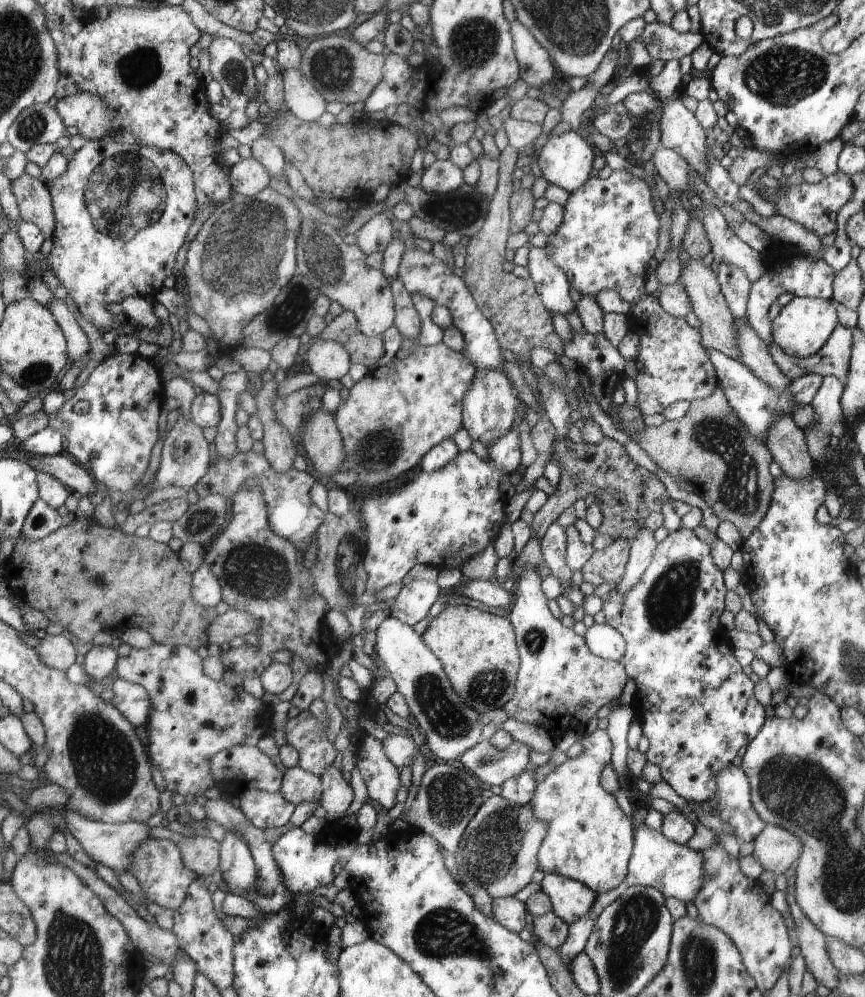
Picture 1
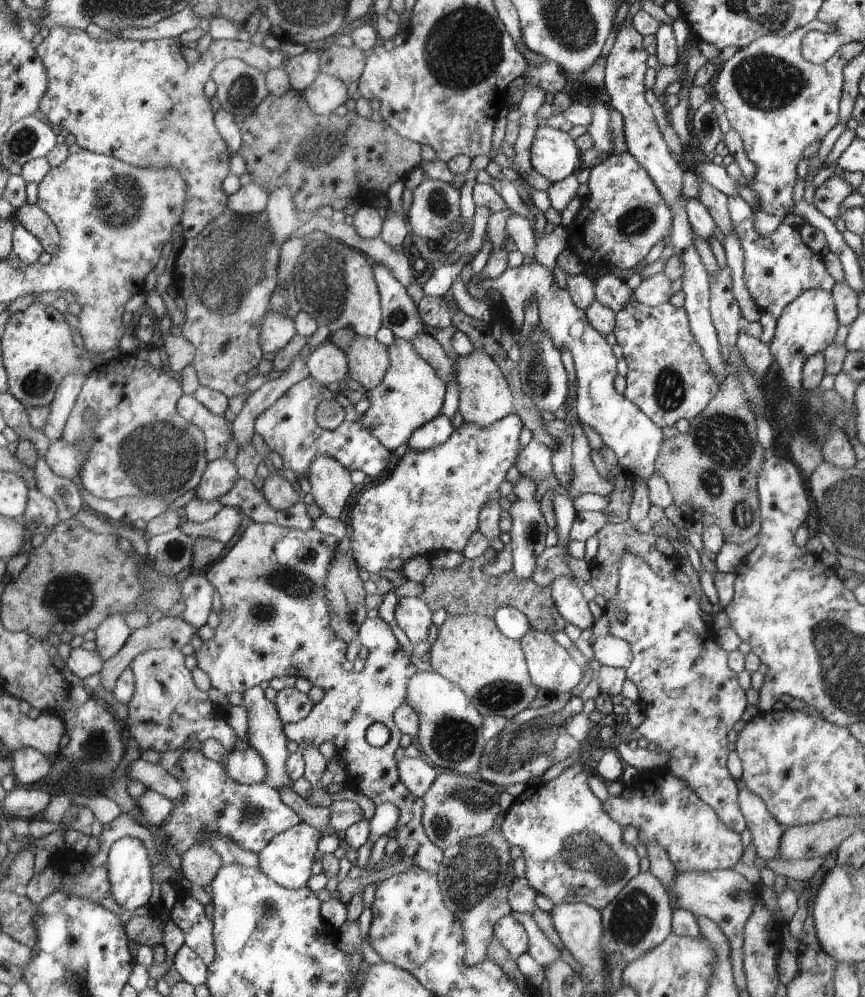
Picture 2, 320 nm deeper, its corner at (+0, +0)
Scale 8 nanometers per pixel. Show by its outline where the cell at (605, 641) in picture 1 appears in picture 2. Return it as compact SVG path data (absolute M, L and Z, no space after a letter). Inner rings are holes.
M614 635L598 639L592 644L595 660L607 667L627 669L632 662L631 646L625 640Z

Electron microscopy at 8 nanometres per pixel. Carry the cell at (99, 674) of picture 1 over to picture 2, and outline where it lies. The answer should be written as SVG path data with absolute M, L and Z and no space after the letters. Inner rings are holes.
M114 613L96 627L95 633L94 642L98 654L105 661L114 657L127 644L127 641L130 640L128 636L131 636L133 632L130 630L130 626L124 622L122 613Z

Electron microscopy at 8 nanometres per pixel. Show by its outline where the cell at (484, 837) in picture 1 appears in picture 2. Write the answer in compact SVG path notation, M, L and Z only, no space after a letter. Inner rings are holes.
M490 829L484 836L464 839L443 850L443 864L437 872L445 902L462 923L466 938L466 963L478 965L487 959L491 940L495 937L495 924L512 913L508 894L514 884L514 870L503 834Z

